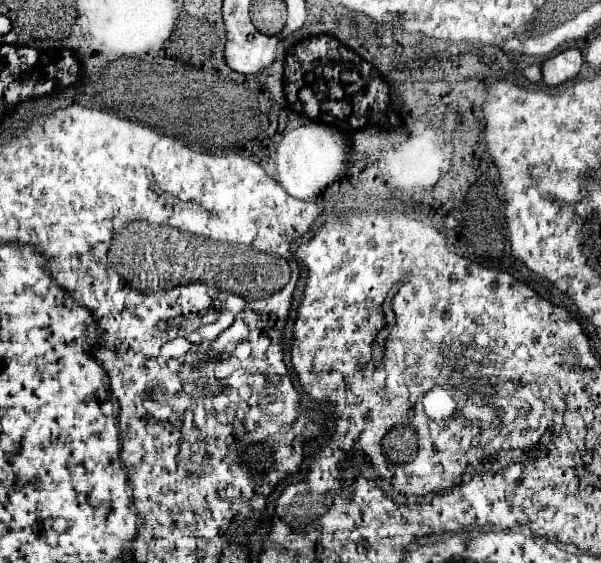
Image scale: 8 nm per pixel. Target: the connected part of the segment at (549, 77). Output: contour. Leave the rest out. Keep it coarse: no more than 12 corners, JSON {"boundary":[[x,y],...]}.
{"boundary":[[565,50],[543,64],[543,82],[559,86],[579,74],[579,50]]}

